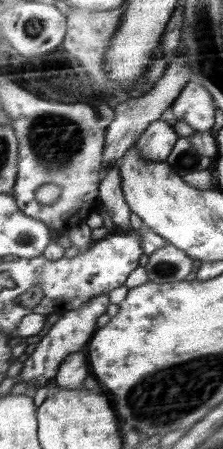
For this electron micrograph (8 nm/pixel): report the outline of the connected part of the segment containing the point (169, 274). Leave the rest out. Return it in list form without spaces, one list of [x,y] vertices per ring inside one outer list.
[[[168,243],[148,256],[145,269],[150,282],[164,284],[184,280],[197,265],[184,249]]]

